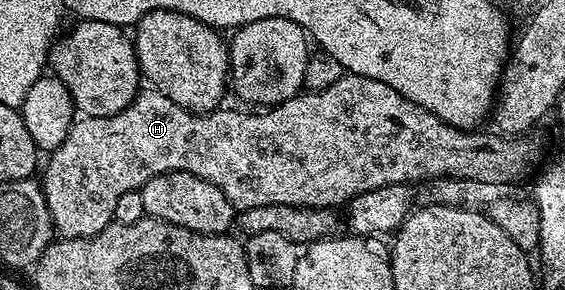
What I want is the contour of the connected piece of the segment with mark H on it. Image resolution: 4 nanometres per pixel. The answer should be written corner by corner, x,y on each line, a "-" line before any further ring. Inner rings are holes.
344,74
341,78
337,78
337,82
333,82
333,86
300,91
299,95
268,107
266,110
247,110
251,112
223,111
190,112
188,108
177,106
177,102
173,102
173,98
169,98
165,94
154,90
143,90
133,98
133,102
129,102
129,106
125,106
125,110
121,110
117,114
112,116
83,116
76,119
75,123
71,125
69,134
65,134
65,142
61,142
61,146
57,146
57,150
46,157
47,165
43,168
43,176
41,175
45,202
49,206
54,231
60,237
68,240
81,238
82,236
95,236
113,223
115,218
113,206
117,206
117,198
121,198
121,194
138,192
143,189
145,182
149,182
149,178
157,178
157,174
165,174
166,172
188,172
197,178
205,178
205,182
213,182
213,186
217,186
217,190
221,190
221,194
225,194
225,198
229,198
229,202
237,210
252,208
253,206
269,206
270,204
284,204
285,206
297,206
298,208
334,209
335,204
346,205
355,196
365,194
369,190
377,190
394,184
415,186
418,185
418,180
431,182
436,178
450,178
464,182
476,180
479,184
515,184
518,180
525,179
527,175
530,177
544,163
543,144
535,137
535,134
508,136
506,134
496,134
494,131
491,131
491,133
483,132
484,130
455,128
452,124
447,124
441,118
437,118
437,114
433,114
429,110
409,102
409,98
397,94
397,90
393,90
393,86
389,86
385,82
377,82
377,78

